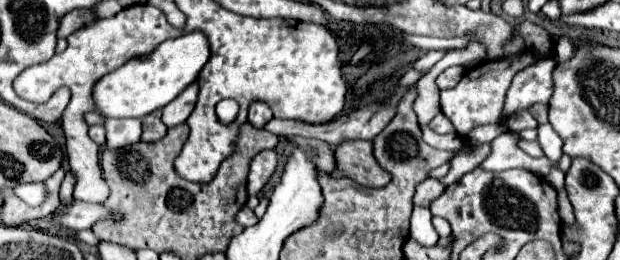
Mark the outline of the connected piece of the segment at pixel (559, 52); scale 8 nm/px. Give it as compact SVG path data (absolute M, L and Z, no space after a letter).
M560 37L560 39L556 41L556 59L558 59L558 61L570 59L570 49L574 49L574 45L570 43L570 39L568 39L568 37Z

